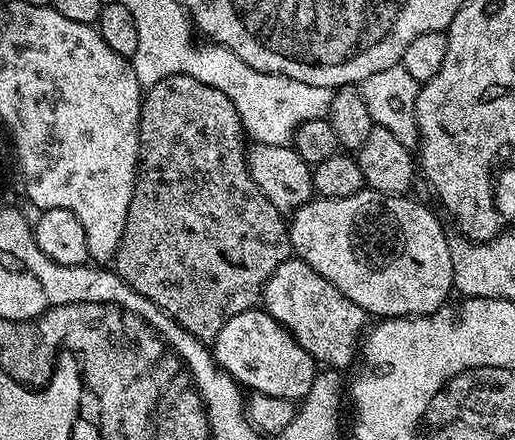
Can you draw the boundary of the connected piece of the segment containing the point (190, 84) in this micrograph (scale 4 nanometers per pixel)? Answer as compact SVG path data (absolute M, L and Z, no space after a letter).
M178 74L169 76L157 84L146 87L143 96L143 107L139 113L139 165L135 176L135 187L129 204L129 216L125 220L125 232L121 236L119 250L113 259L113 269L125 284L129 284L131 290L136 290L145 300L157 304L157 308L164 310L171 319L185 332L192 334L204 344L214 343L217 332L233 320L241 312L252 309L260 301L263 293L263 285L273 276L277 264L292 257L291 236L285 215L257 188L253 176L247 167L247 156L245 153L245 131L241 124L241 116L237 108L233 108L233 100L225 96L217 88L209 84L201 84L201 80L193 80L193 76Z

